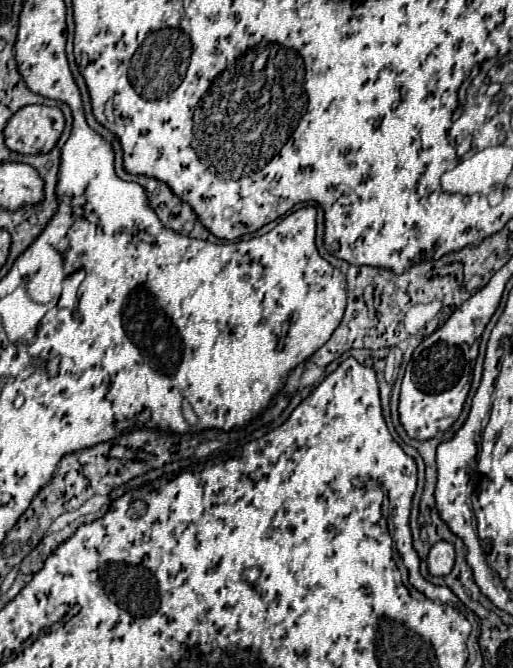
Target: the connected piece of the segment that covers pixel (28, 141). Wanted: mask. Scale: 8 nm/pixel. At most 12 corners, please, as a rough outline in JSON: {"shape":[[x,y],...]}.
{"shape":[[59,108],[17,110],[3,134],[19,154],[49,152],[63,132]]}

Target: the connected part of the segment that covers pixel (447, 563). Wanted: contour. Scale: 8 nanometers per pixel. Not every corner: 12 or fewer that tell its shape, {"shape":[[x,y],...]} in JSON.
{"shape":[[437,542],[427,556],[431,576],[445,576],[455,562],[449,542]]}

